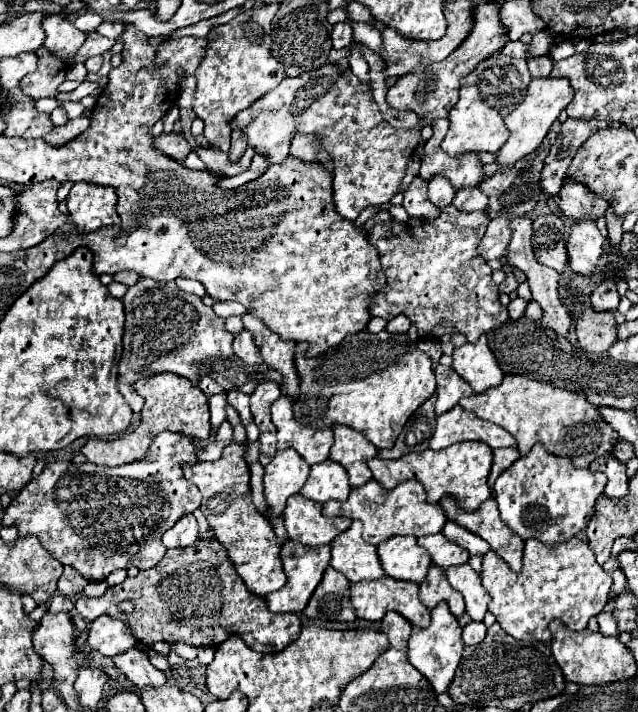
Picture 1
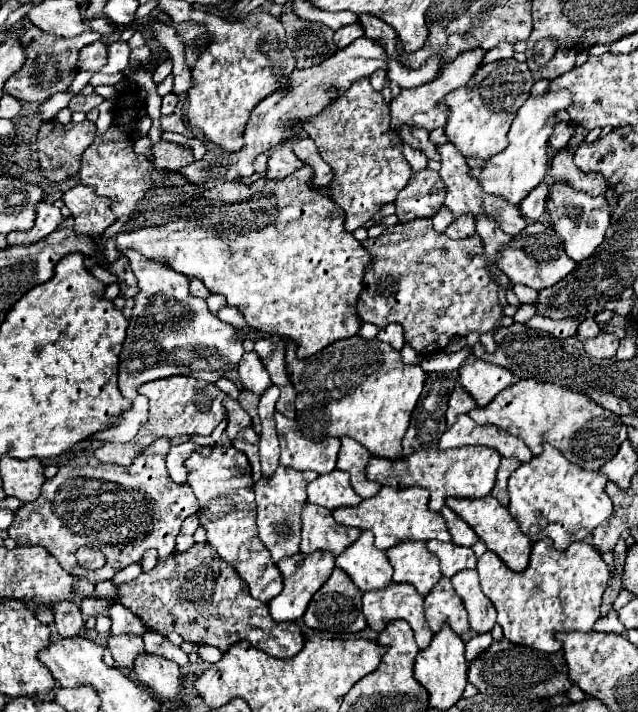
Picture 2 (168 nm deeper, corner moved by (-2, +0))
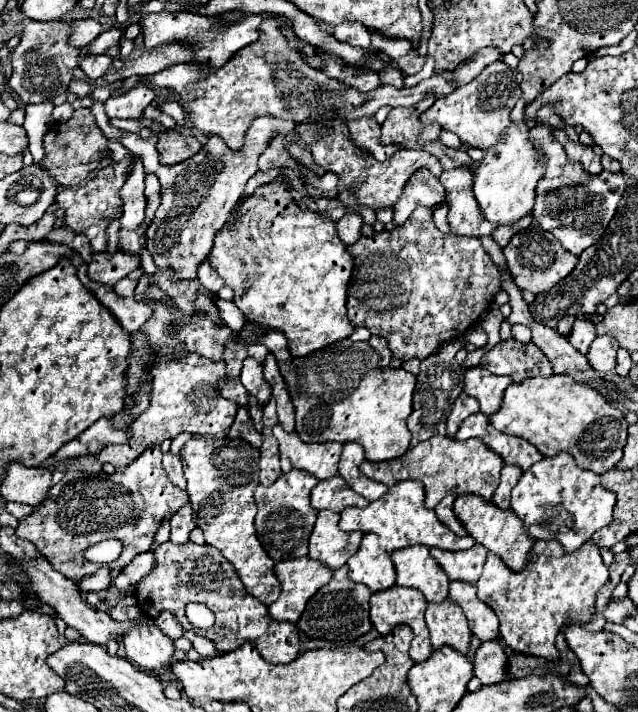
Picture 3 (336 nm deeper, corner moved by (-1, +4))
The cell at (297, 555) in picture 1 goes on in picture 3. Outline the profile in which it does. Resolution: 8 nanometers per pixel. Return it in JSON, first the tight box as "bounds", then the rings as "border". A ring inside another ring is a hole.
{"bounds":[268,556,332,622],"border":[[[308,556],[296,560],[282,560],[274,566],[280,582],[280,598],[268,606],[274,620],[296,622],[306,608],[306,602],[332,578],[332,570]]]}

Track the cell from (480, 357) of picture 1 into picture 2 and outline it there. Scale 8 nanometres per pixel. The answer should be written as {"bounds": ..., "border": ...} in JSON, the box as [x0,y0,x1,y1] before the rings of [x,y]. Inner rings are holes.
{"bounds":[459,352,513,406],"border":[[[471,352],[459,368],[459,384],[475,398],[477,406],[487,406],[503,388],[513,384],[513,374]]]}

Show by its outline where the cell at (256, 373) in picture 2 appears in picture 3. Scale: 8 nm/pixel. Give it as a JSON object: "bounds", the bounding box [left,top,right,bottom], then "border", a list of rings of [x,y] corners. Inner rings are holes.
{"bounds":[240,358,272,406],"border":[[[246,358],[244,360],[242,374],[240,374],[240,382],[244,384],[246,392],[260,402],[260,406],[266,406],[270,402],[272,390],[268,388],[268,382],[264,382],[262,364],[258,364],[254,358]]]}

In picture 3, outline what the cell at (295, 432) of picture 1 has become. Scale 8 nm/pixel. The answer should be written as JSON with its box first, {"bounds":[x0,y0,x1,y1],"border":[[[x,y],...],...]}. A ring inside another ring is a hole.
{"bounds":[272,424,342,480],"border":[[[278,424],[272,428],[280,444],[280,464],[282,472],[304,470],[318,480],[328,480],[338,474],[338,460],[342,452],[340,442],[326,444],[304,444],[296,432],[288,434]]]}

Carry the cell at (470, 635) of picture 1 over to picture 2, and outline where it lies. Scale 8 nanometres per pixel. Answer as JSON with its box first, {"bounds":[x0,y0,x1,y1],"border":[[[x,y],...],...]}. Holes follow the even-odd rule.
{"bounds":[465,634,493,662],"border":[[[477,634],[477,636],[469,638],[467,644],[465,644],[465,656],[467,656],[467,660],[471,662],[473,658],[477,658],[483,650],[487,650],[491,646],[491,642],[493,642],[491,634]]]}

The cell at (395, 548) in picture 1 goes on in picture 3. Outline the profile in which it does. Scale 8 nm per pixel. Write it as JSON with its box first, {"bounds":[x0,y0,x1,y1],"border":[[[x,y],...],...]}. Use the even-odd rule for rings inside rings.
{"bounds":[392,546,450,602],"border":[[[410,546],[406,550],[392,552],[396,566],[396,584],[416,588],[428,602],[444,602],[448,598],[450,580],[434,562],[426,546]]]}

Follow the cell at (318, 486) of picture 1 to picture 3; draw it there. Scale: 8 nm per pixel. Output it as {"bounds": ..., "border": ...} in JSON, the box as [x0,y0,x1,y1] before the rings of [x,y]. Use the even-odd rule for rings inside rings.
{"bounds":[312,476,370,512],"border":[[[340,476],[322,480],[314,486],[312,490],[312,508],[314,510],[332,510],[332,512],[342,512],[348,506],[358,506],[364,508],[370,502],[362,496],[358,496]]]}

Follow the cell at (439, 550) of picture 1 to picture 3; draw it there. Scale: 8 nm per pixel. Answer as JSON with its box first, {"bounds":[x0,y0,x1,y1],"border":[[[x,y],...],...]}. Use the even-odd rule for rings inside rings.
{"bounds":[430,544,488,582],"border":[[[474,544],[470,550],[462,552],[448,552],[440,548],[430,548],[430,556],[442,566],[446,576],[460,582],[478,582],[482,574],[482,566],[486,562],[488,550],[480,544]]]}

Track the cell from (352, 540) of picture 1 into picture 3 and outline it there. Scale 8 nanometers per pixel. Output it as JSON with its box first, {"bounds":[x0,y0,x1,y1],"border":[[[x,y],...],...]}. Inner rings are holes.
{"bounds":[348,534,396,592],"border":[[[366,534],[358,552],[348,560],[348,578],[352,582],[366,584],[372,592],[380,592],[396,584],[396,570],[390,554],[380,550],[376,534]]]}

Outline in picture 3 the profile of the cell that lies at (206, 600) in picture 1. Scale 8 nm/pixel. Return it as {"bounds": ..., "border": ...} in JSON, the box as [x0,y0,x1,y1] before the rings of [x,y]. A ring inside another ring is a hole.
{"bounds":[136,542,300,664],"border":[[[164,542],[160,548],[154,550],[154,556],[158,562],[156,568],[144,578],[144,582],[136,586],[136,600],[140,604],[142,614],[156,618],[160,610],[170,610],[176,614],[184,630],[194,630],[196,634],[210,638],[218,652],[230,652],[244,642],[252,642],[258,648],[260,656],[272,664],[288,664],[298,656],[300,632],[296,624],[272,620],[268,616],[266,606],[246,592],[240,576],[236,574],[232,564],[220,554],[220,550],[208,544],[198,546],[194,542]],[[188,602],[206,604],[216,614],[214,626],[208,630],[192,628],[184,614],[184,606]]]}

